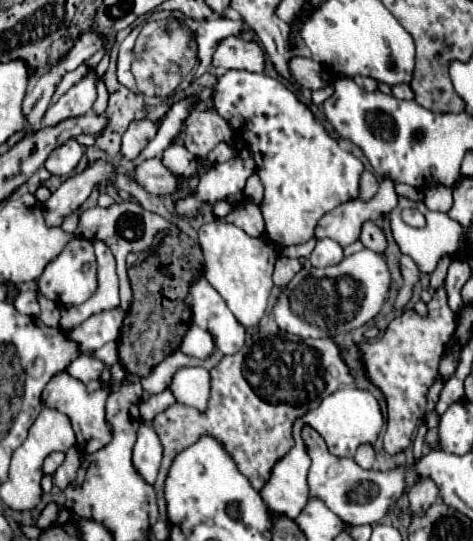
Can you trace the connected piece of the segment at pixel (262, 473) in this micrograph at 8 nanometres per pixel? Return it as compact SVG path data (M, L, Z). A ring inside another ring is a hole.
M260 331L248 335L238 353L226 355L212 369L212 395L204 413L174 403L152 421L164 447L162 467L154 483L160 519L166 521L164 481L172 459L204 433L216 437L224 445L238 465L238 471L248 477L256 491L260 491L268 481L274 463L294 445L292 423L310 409L316 409L320 401L332 395L340 385L354 385L354 379L332 339L302 339L284 331L278 335L260 335Z

